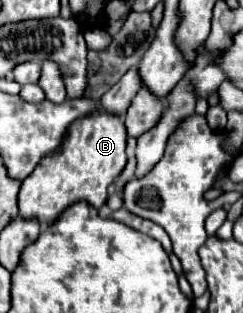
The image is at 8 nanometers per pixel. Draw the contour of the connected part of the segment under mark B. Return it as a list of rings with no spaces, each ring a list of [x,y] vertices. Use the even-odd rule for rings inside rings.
[[[102,107],[72,121],[60,147],[54,153],[44,155],[44,161],[40,161],[22,181],[18,195],[20,215],[34,215],[40,223],[52,223],[74,201],[84,199],[94,207],[100,207],[106,201],[108,185],[126,165],[126,137],[124,119],[118,115],[108,115]]]

